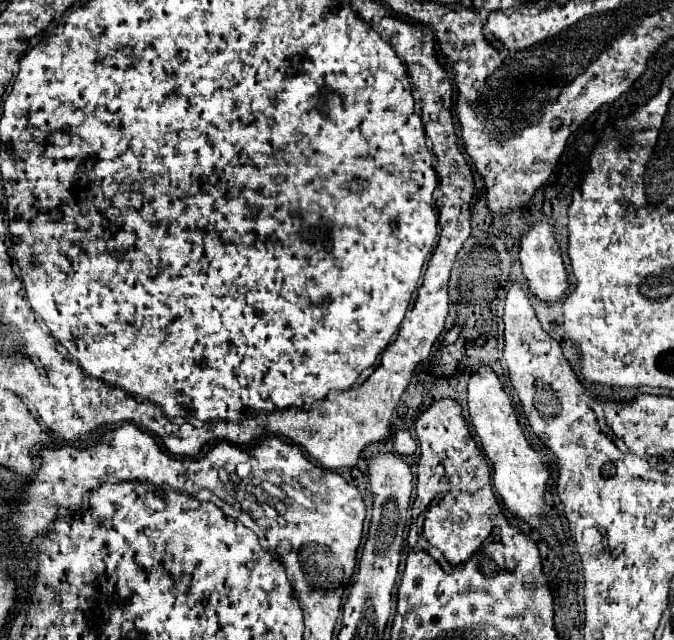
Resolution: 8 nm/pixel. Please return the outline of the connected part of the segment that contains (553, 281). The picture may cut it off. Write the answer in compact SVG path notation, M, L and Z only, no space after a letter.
M547 221L535 223L529 233L521 237L521 251L519 251L519 261L521 261L521 271L527 279L527 289L543 303L555 303L559 301L565 291L569 289L569 273L565 271L561 251L557 245L557 239L553 235L553 225Z

